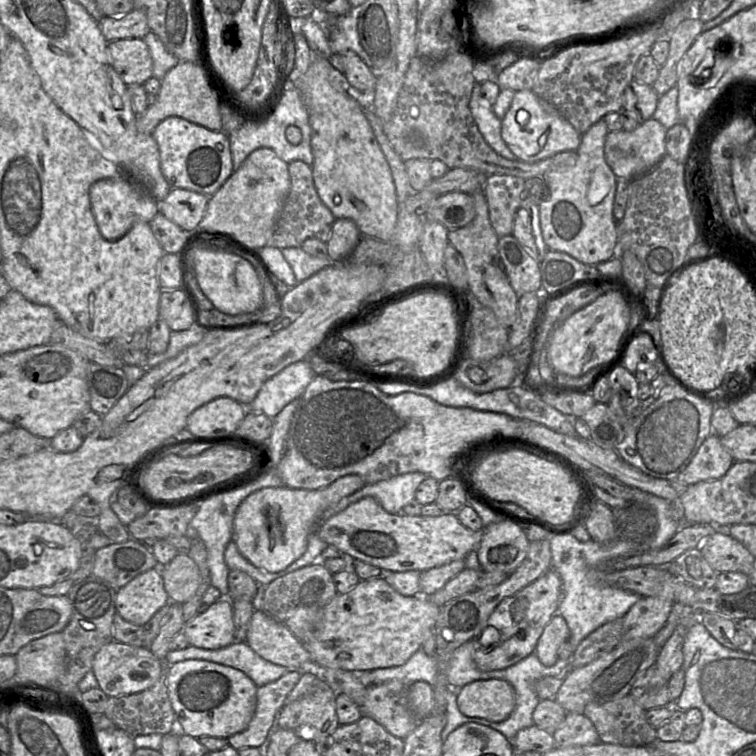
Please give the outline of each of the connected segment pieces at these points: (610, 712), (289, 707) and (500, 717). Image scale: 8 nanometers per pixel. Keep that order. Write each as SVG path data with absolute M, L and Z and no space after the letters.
M629 694L606 703L589 703L583 715L595 726L601 743L637 747L657 738L656 729L646 720L646 710Z
M317 679L299 699L285 704L280 711L279 728L291 730L302 739L312 741L323 752L328 737L340 725L336 715L336 694L323 680Z
M501 679L470 682L462 686L457 694L457 705L463 715L492 722L501 722L508 718L515 703L514 688Z

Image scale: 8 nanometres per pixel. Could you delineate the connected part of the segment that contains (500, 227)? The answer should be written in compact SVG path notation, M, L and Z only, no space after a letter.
M511 175L487 176L483 192L489 207L490 223L499 238L511 235L514 217L524 199L525 180Z

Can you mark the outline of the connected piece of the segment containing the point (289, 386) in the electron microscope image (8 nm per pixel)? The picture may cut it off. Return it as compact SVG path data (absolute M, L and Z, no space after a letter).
M308 360L295 362L281 372L267 380L259 390L255 399L248 405L247 410L255 413L263 413L271 418L277 416L280 411L294 399L299 398L316 374L312 370Z

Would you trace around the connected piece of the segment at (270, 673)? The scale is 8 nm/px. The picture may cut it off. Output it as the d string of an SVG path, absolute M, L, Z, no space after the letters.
M246 642L233 644L216 650L202 649L189 645L183 650L170 650L165 657L165 665L184 660L206 660L238 669L245 673L257 687L276 681L289 669L260 657Z

